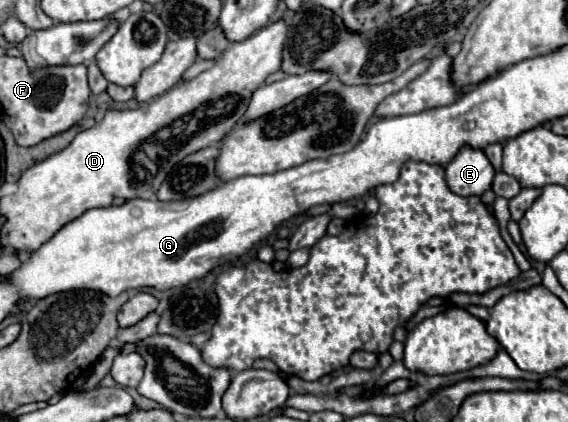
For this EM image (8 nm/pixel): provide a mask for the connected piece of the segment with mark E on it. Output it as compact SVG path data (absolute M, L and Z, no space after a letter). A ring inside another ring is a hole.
M462 148L446 166L446 182L458 196L480 196L492 186L494 168L482 150Z

